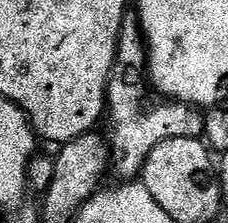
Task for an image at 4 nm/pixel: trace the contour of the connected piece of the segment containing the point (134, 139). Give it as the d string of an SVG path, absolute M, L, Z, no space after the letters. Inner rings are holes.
M125 17L120 29L120 49L116 51L116 66L108 81L106 103L107 121L112 121L110 133L111 165L120 180L136 180L141 177L150 152L166 140L175 138L204 138L204 114L197 107L175 100L160 100L157 106L148 106L144 97L149 87L146 82L146 43L140 29L140 19Z

